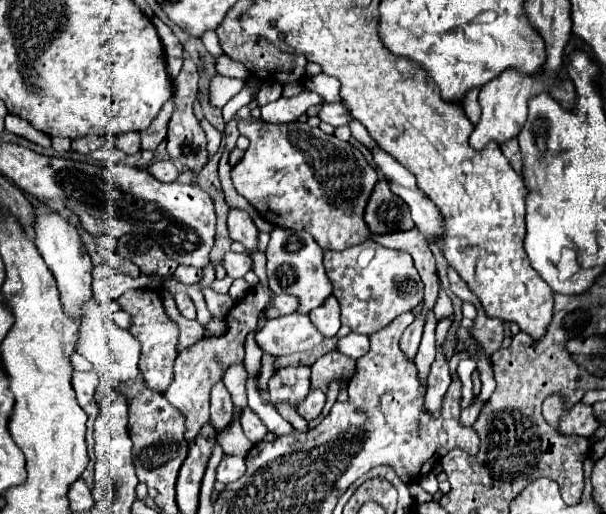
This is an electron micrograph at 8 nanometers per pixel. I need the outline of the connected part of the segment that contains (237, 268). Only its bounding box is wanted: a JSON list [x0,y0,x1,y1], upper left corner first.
[223,251,253,279]

